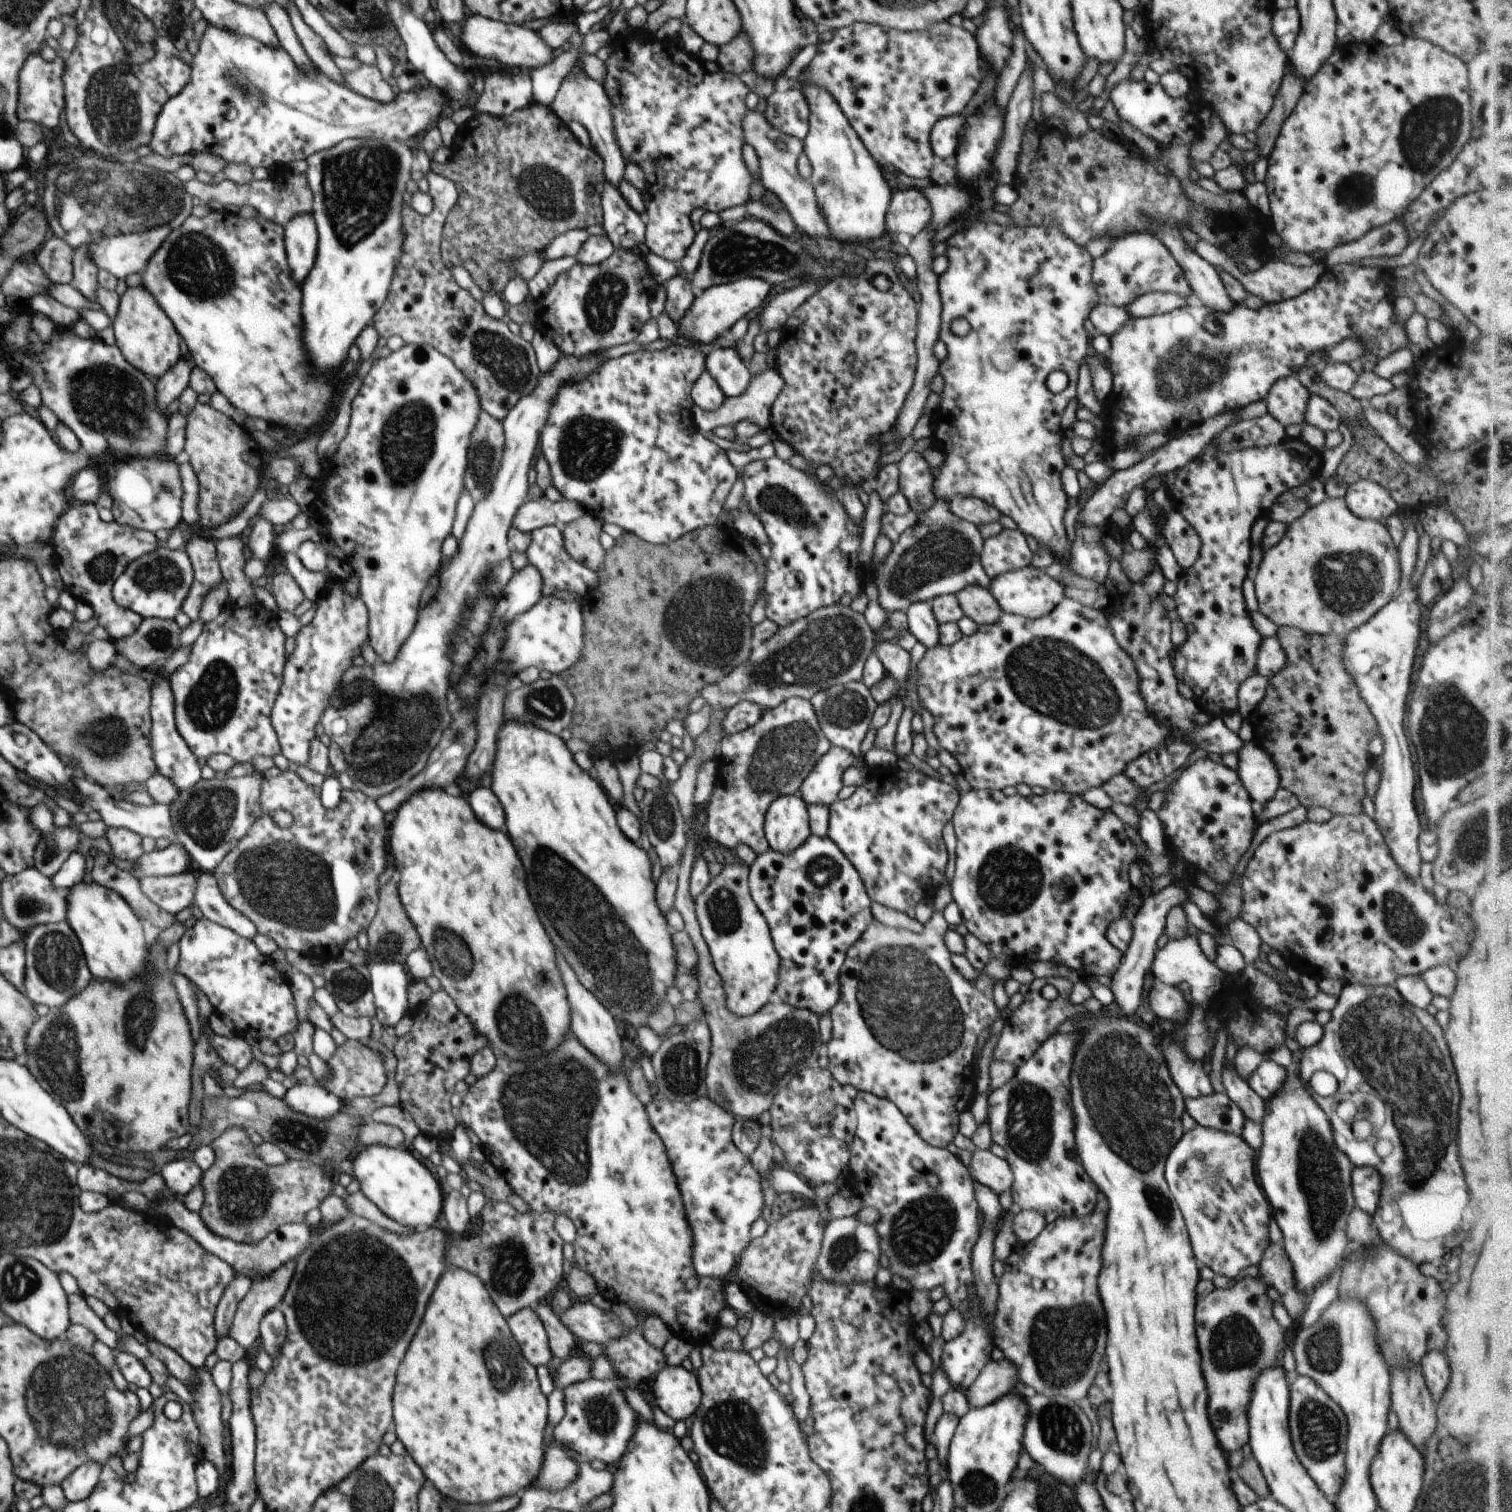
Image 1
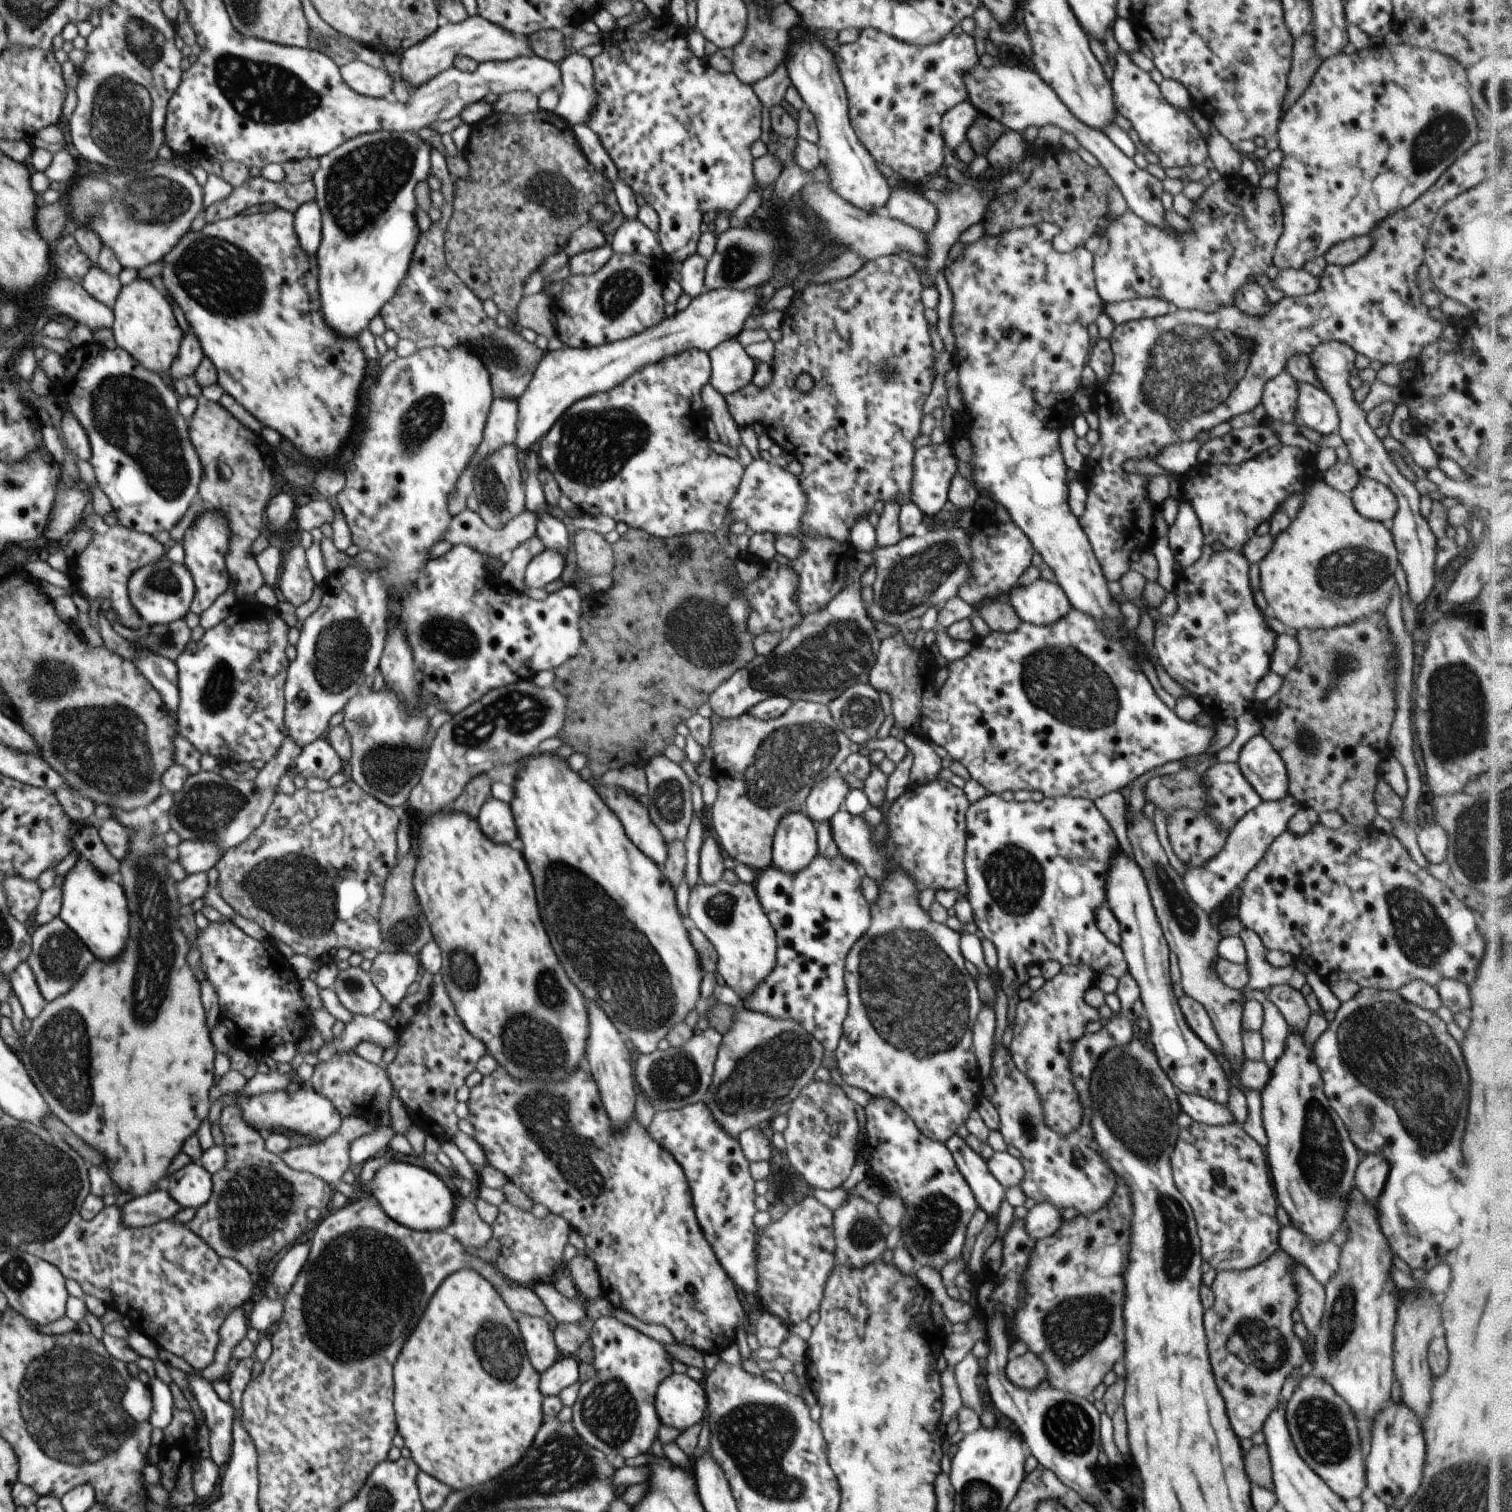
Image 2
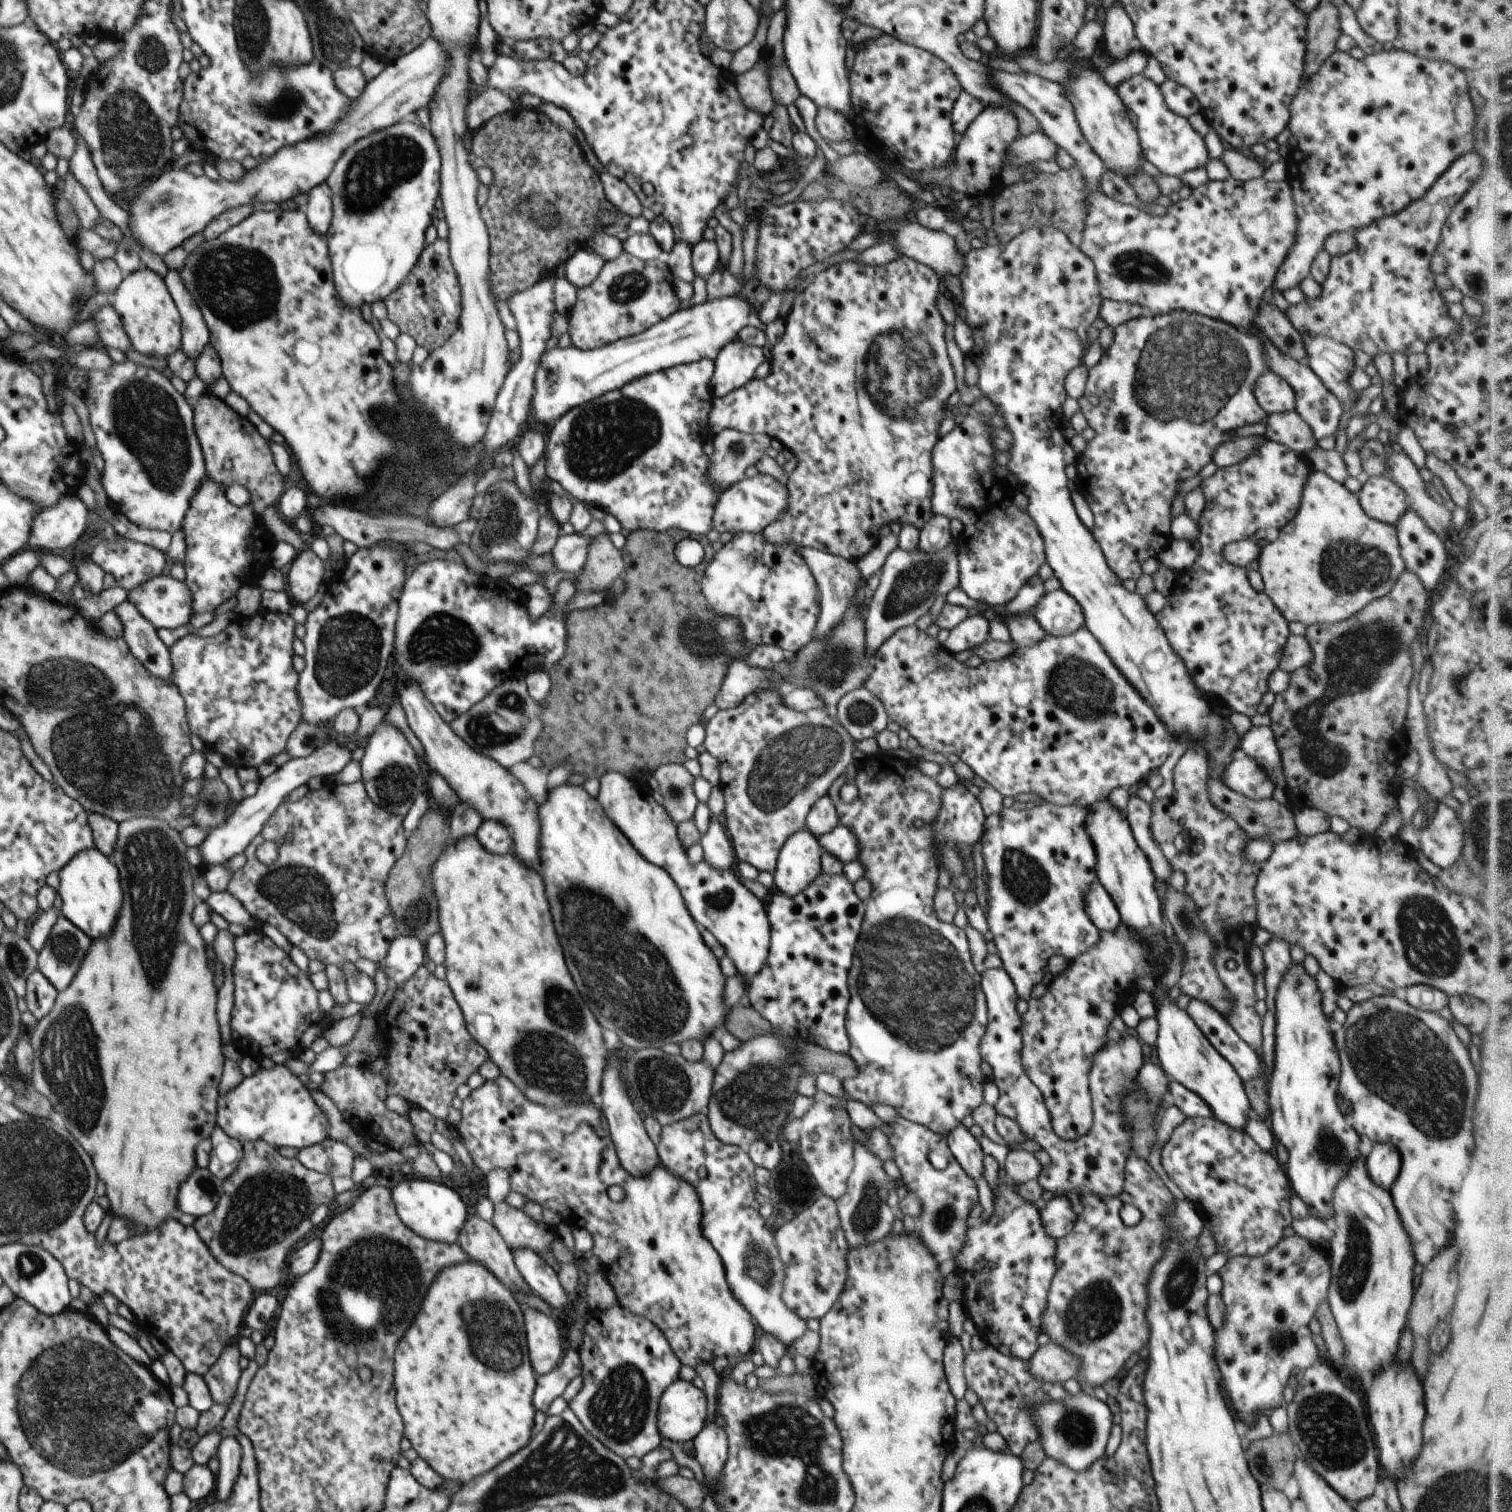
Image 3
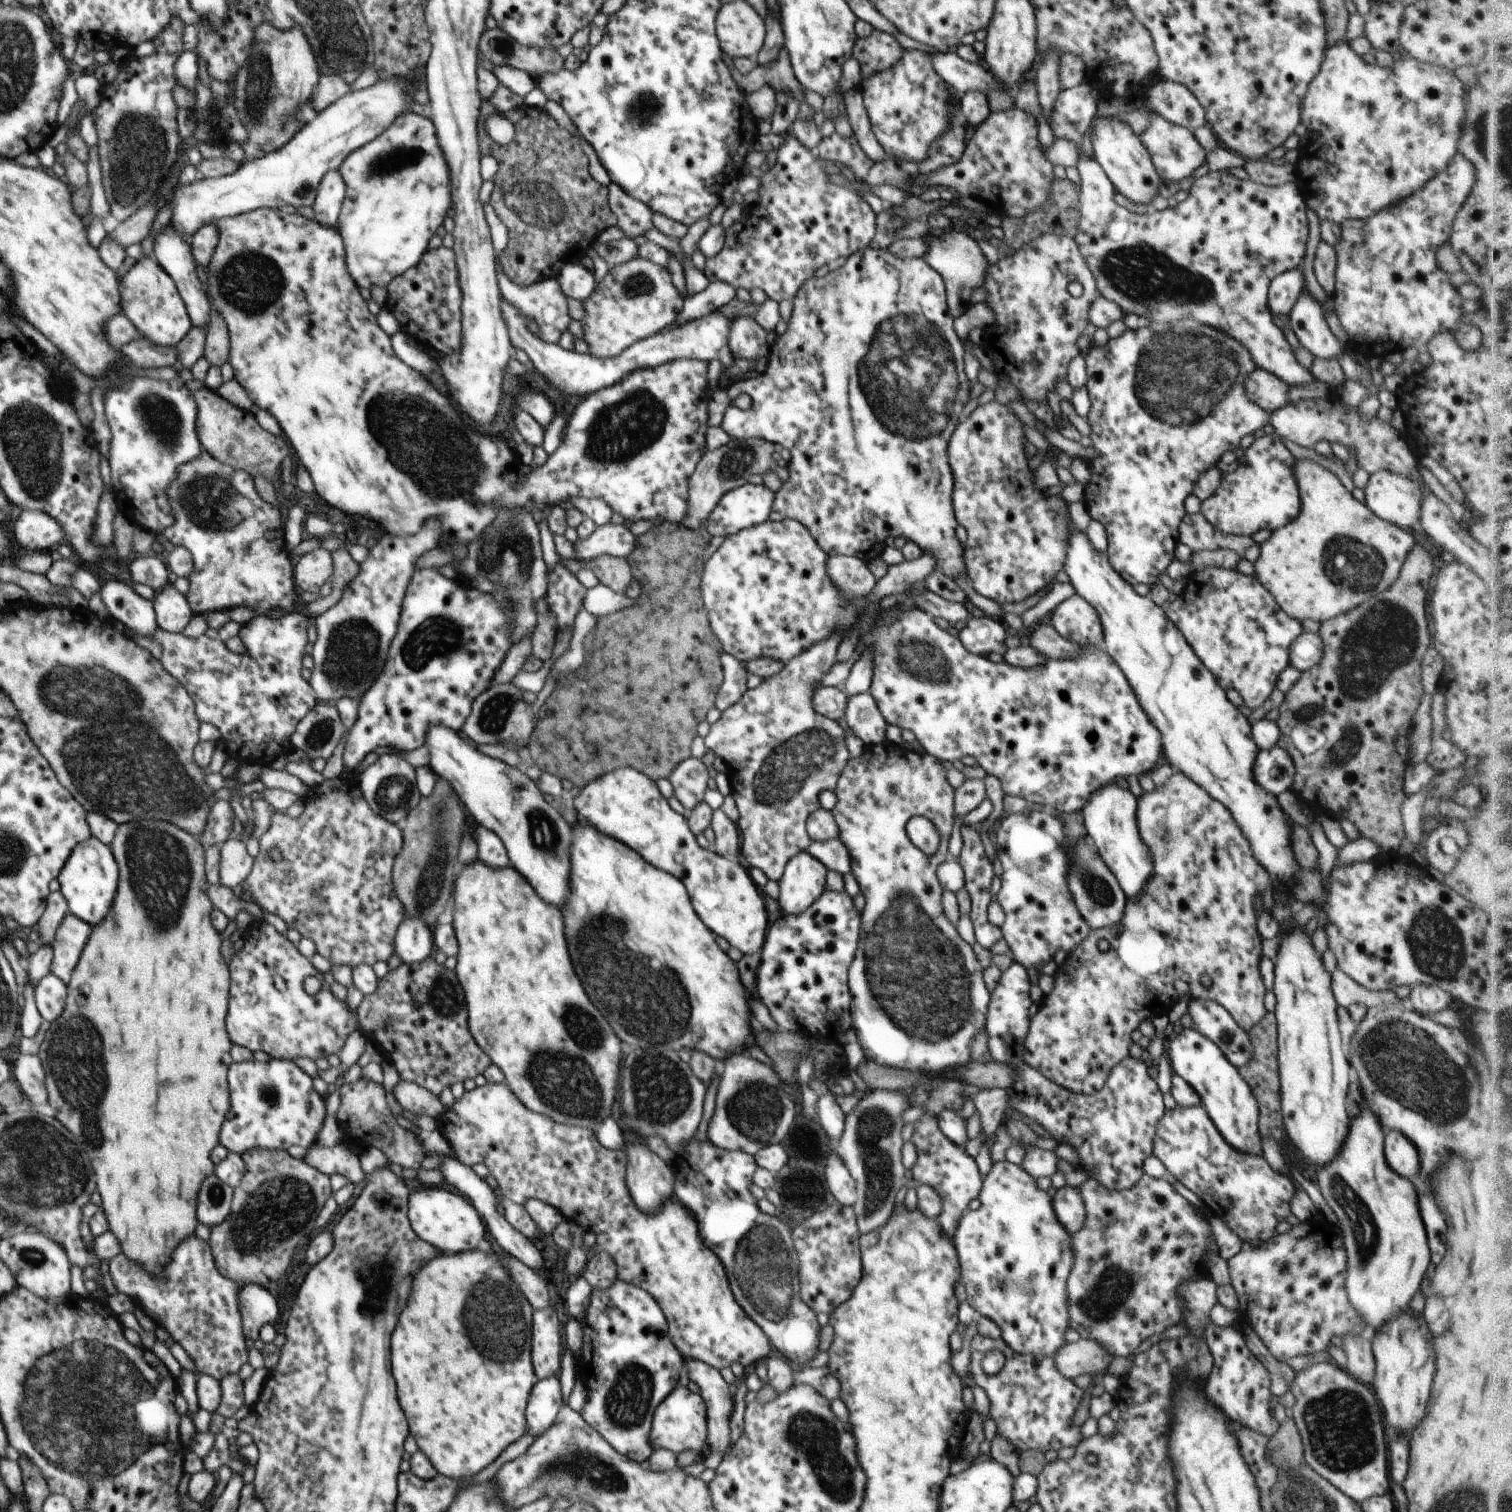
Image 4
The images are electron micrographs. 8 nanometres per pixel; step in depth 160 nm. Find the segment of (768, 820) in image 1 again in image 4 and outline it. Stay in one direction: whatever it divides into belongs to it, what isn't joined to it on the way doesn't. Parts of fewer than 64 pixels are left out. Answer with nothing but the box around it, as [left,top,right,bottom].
[778,851,827,915]

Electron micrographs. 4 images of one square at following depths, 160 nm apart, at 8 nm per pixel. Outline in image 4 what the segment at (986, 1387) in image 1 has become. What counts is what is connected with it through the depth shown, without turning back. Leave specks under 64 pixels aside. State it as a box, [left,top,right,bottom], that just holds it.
[1052,1338,1113,1380]

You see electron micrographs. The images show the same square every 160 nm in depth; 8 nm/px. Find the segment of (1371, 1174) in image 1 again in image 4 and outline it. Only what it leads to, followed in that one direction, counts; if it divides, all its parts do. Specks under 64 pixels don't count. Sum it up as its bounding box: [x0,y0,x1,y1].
[1385,1130,1420,1180]

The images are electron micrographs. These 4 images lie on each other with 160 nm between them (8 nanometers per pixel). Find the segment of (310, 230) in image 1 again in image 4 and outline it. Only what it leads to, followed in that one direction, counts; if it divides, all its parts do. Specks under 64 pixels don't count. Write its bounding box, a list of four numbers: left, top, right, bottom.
[312,169,346,227]

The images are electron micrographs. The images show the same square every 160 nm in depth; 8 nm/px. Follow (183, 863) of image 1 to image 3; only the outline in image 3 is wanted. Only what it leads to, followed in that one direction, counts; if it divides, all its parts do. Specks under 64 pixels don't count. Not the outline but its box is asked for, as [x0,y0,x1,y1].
[198,741,353,868]

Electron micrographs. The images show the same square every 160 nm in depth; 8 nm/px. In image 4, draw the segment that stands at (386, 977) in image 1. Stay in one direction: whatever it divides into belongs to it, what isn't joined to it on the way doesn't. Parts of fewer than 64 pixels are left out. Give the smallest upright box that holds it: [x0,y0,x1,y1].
[394,917,433,964]

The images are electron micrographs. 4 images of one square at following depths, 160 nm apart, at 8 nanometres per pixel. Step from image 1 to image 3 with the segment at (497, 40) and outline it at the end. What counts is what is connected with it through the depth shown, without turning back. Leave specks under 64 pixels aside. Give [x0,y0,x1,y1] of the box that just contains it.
[128,37,449,257]

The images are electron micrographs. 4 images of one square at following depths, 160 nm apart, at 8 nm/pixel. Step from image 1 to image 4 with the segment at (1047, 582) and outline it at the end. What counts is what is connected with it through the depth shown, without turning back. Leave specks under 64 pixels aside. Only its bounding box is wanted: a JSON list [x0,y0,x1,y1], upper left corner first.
[1051,595,1104,646]

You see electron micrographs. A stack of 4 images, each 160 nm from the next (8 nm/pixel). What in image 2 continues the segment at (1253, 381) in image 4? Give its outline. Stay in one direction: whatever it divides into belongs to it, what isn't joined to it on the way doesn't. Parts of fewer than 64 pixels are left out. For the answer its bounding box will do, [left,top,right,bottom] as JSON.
[1261,370,1298,423]

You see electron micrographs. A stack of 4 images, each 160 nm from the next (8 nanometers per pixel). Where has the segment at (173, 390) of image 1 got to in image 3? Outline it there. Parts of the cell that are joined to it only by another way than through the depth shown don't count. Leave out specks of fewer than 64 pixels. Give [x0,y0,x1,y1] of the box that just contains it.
[164,269,210,360]

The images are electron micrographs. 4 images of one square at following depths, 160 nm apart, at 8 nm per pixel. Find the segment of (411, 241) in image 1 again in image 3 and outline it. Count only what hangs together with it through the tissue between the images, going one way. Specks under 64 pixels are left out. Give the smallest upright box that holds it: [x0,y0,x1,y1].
[383,238,462,353]

